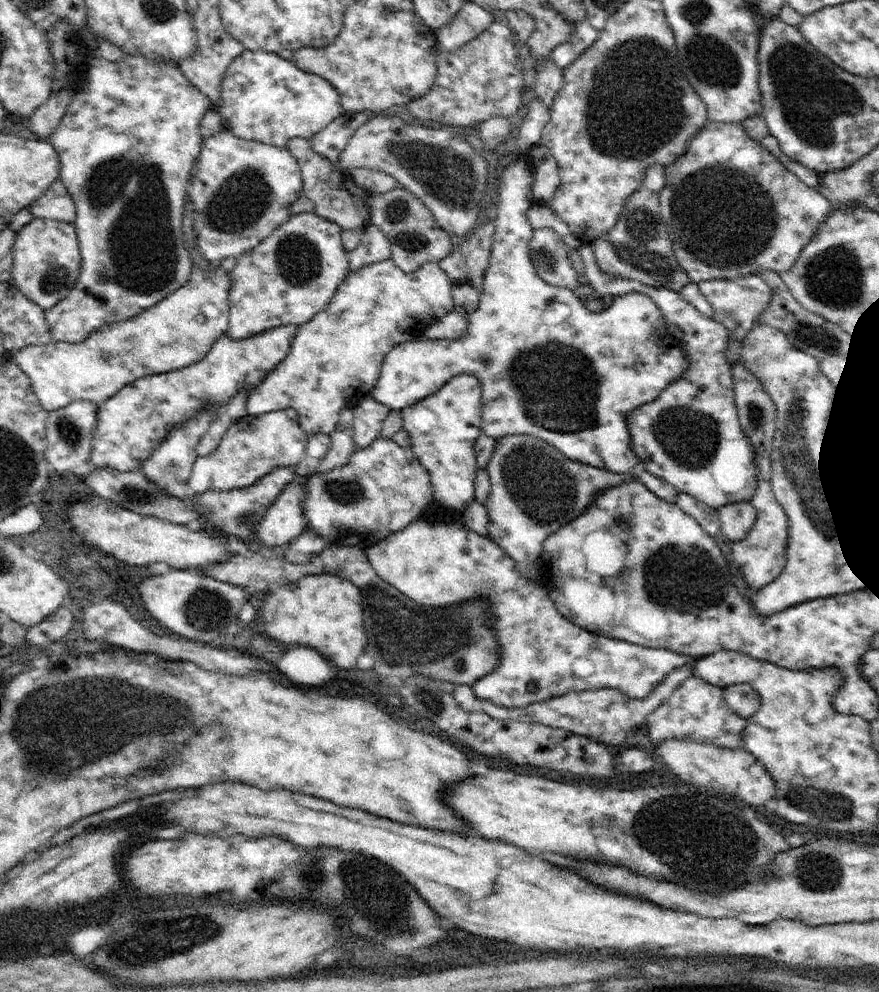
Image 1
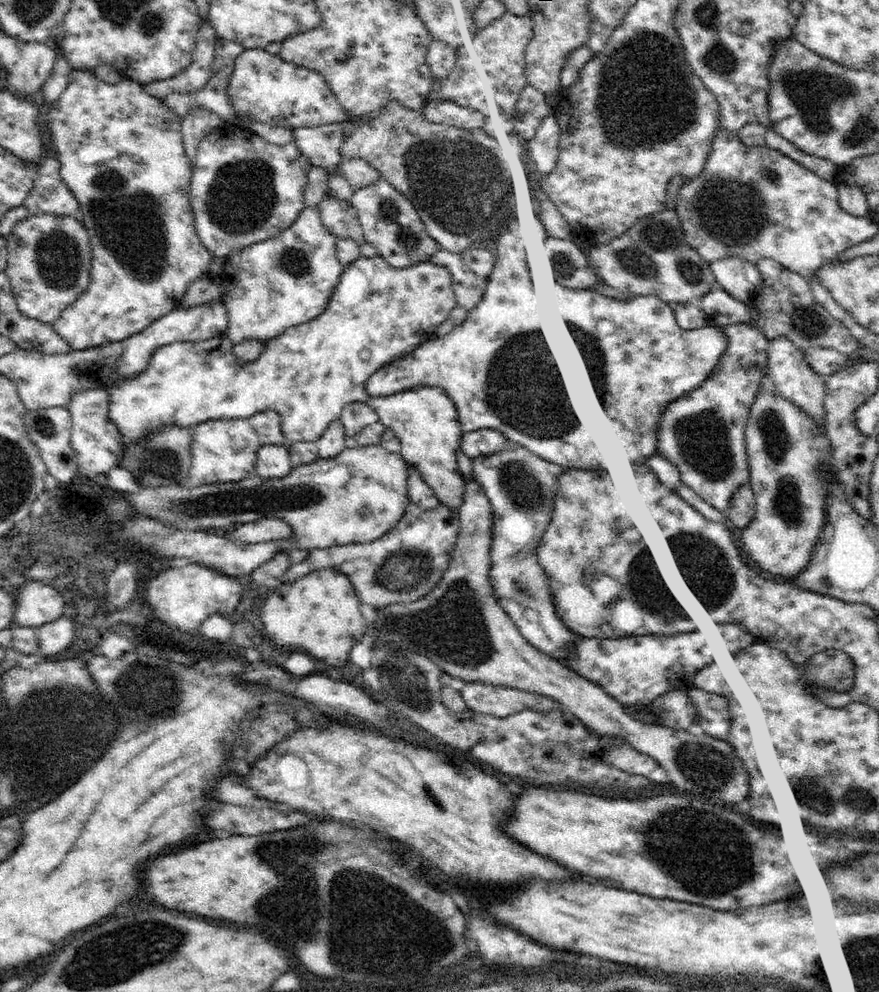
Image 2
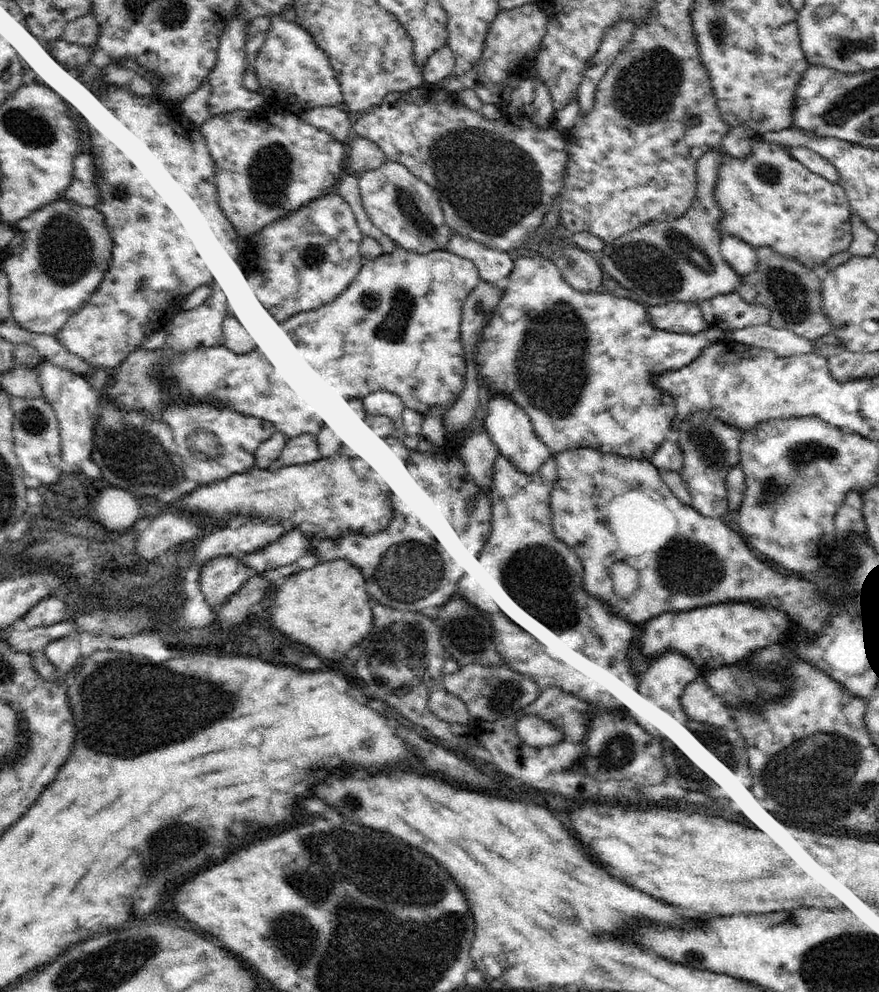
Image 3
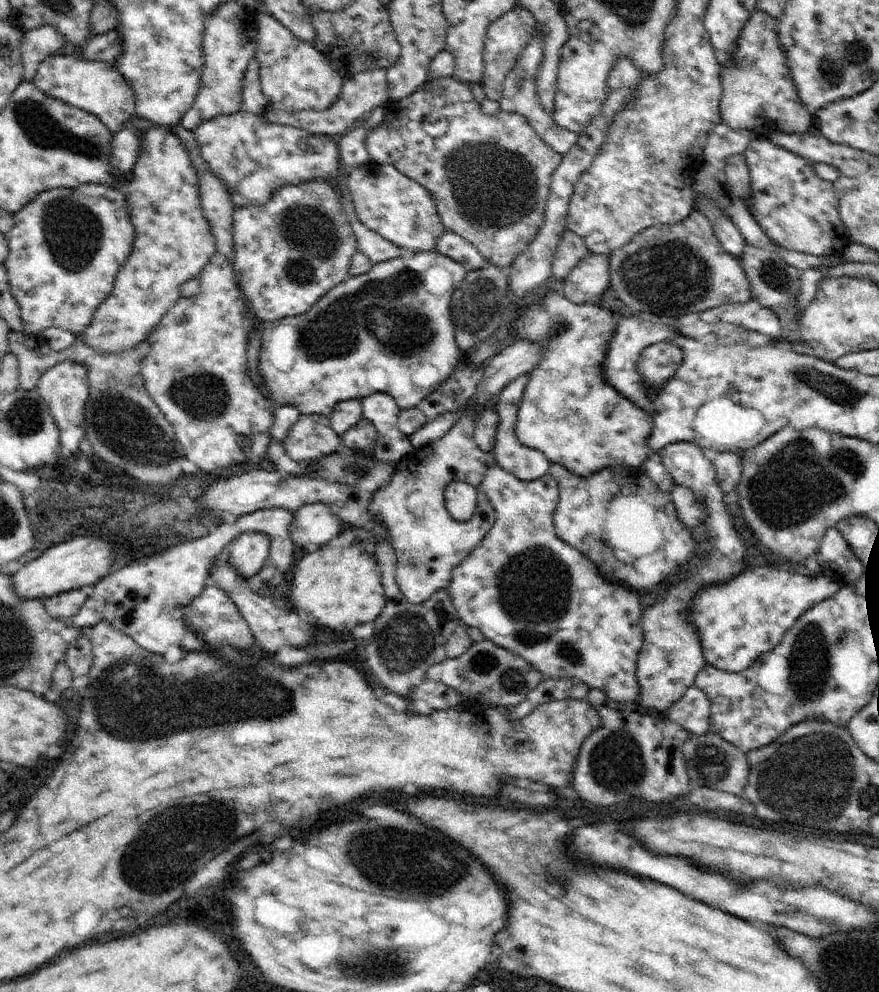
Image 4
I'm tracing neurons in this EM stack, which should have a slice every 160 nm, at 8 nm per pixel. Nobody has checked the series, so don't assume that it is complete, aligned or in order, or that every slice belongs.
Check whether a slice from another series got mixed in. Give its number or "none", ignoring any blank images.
none

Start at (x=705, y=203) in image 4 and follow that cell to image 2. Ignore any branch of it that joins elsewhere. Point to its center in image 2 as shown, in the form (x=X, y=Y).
(x=742, y=279)

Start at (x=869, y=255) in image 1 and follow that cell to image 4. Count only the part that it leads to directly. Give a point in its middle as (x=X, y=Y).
(x=850, y=314)

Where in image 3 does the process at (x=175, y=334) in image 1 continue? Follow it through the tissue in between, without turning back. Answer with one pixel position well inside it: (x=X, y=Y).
(x=24, y=382)

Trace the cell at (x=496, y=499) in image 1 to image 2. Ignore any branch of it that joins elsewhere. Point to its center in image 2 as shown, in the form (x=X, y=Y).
(x=521, y=487)

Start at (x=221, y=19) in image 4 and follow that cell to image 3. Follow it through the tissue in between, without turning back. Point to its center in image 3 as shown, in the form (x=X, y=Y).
(x=230, y=94)

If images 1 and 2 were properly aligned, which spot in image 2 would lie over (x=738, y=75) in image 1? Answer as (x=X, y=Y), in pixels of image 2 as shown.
(x=746, y=72)

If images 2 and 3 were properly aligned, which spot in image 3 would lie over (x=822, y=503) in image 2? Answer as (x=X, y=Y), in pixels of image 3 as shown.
(x=822, y=500)

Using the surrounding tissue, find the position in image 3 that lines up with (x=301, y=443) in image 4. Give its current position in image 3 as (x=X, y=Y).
(x=292, y=451)

